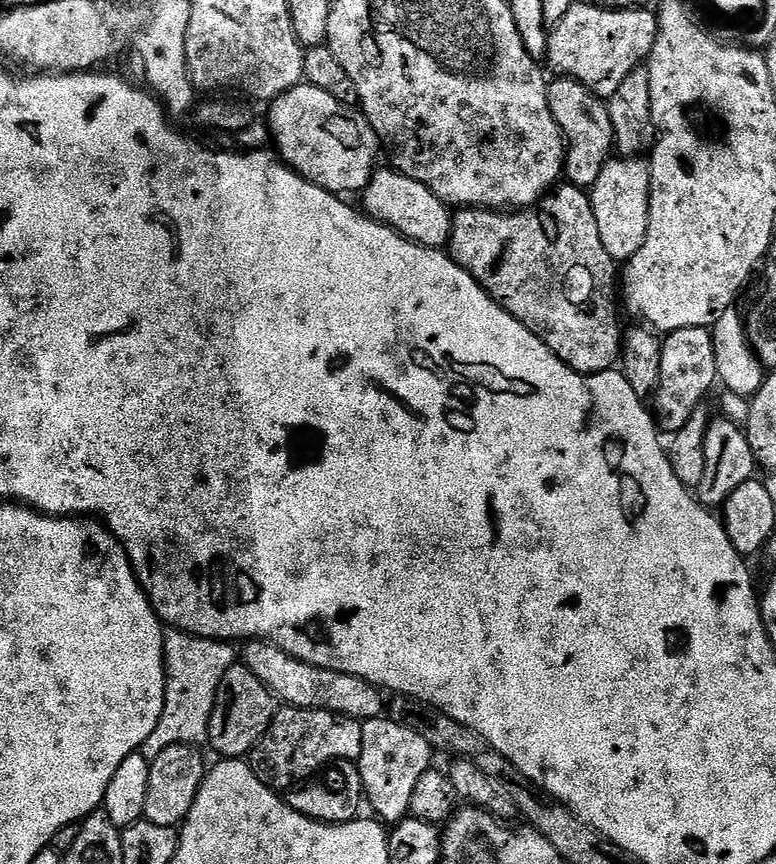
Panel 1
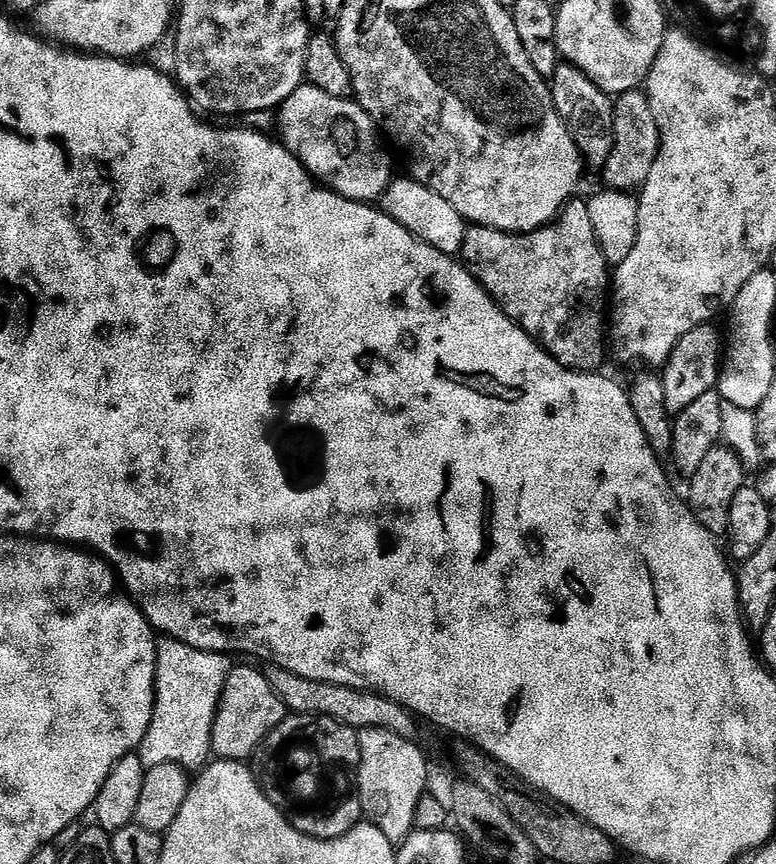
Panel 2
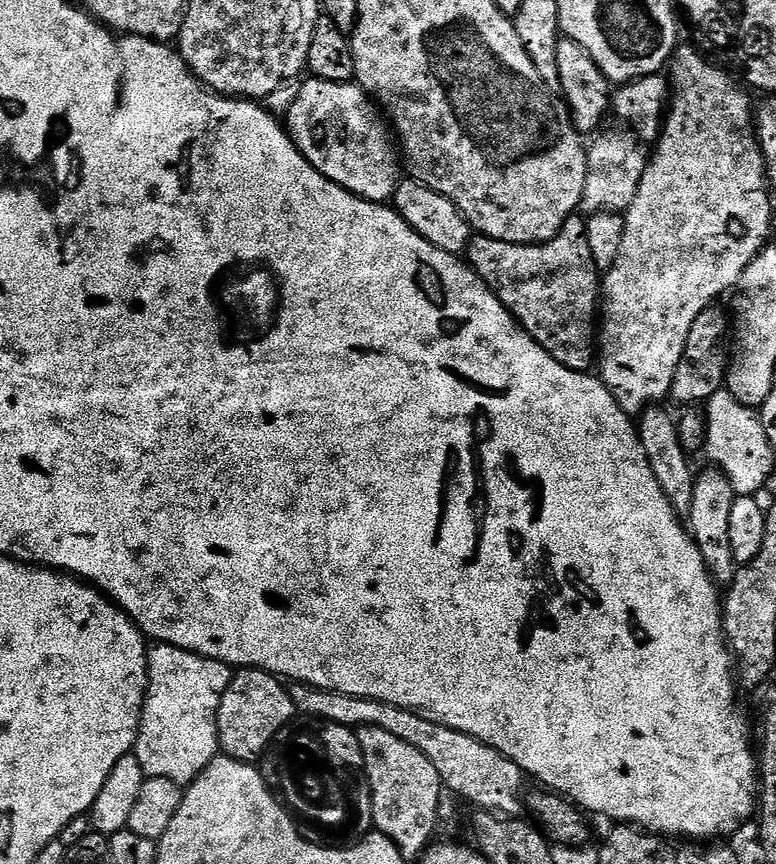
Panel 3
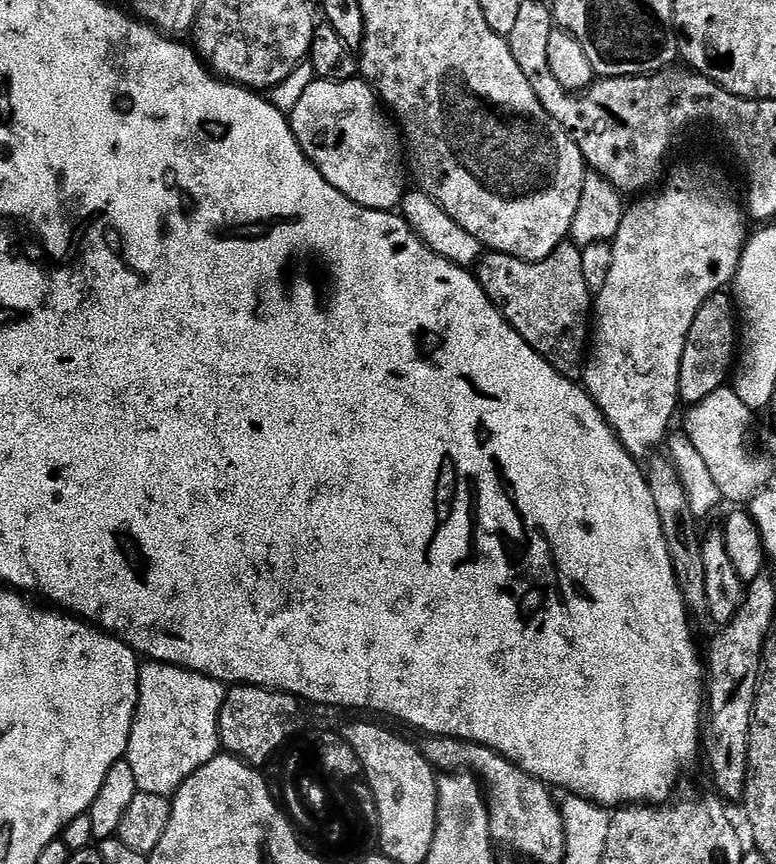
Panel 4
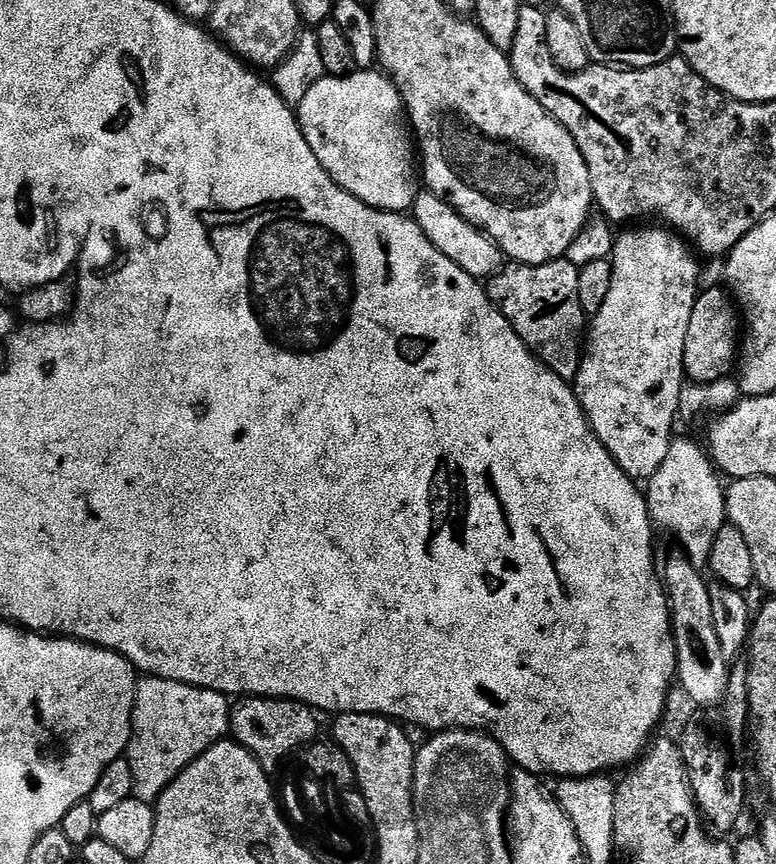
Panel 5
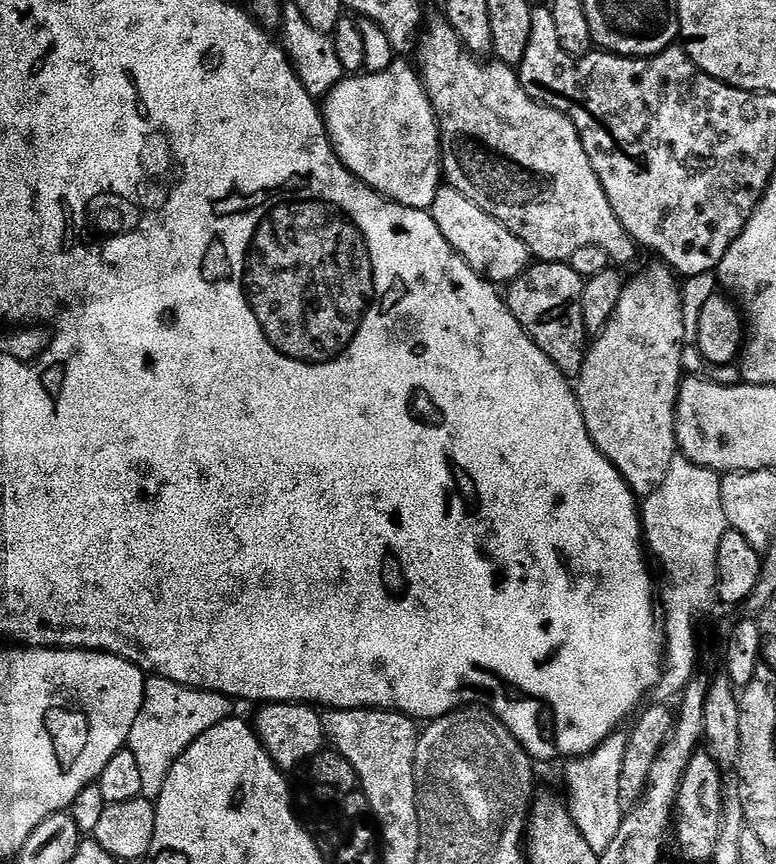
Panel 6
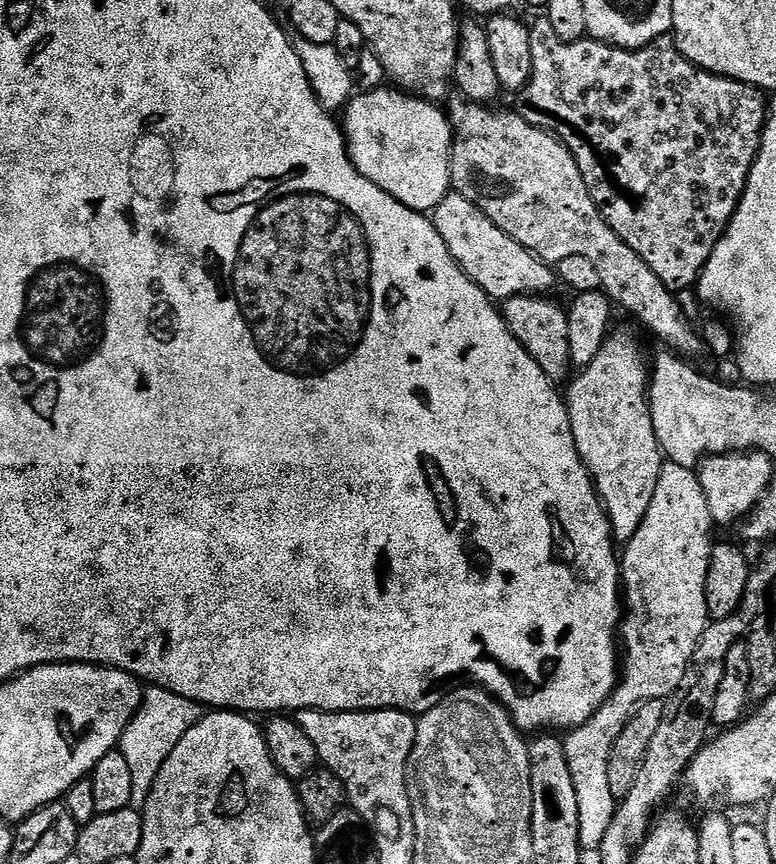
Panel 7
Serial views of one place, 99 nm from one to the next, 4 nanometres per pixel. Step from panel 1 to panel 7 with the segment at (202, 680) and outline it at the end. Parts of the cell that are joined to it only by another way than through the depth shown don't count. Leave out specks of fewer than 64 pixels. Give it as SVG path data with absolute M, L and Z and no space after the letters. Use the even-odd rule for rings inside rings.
M148 686L143 689L140 697L140 709L126 726L118 745L119 752L130 765L134 785L133 808L143 809L150 790L154 786L154 778L158 774L158 770L162 770L162 762L166 762L166 758L170 758L170 750L174 750L174 746L178 746L178 742L182 742L186 730L190 730L190 726L198 723L201 715L201 705L196 704L190 698L182 698L178 694L174 694L169 688Z

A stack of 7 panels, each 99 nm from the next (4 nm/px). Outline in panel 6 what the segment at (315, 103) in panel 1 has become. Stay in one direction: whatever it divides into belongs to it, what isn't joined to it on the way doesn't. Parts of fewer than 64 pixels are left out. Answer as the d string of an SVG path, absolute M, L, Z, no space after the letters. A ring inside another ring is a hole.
M396 62L382 73L349 75L323 97L322 115L332 149L343 162L345 169L357 176L355 179L361 185L380 193L401 209L431 209L436 191L442 186L440 126L436 122L436 112L415 67L407 68L406 65ZM411 148L420 152L420 160L408 160L408 151Z

